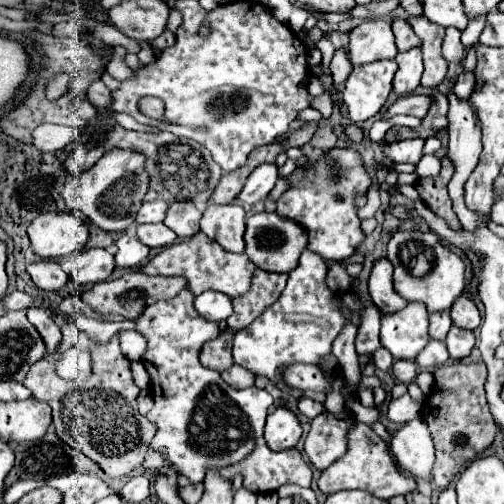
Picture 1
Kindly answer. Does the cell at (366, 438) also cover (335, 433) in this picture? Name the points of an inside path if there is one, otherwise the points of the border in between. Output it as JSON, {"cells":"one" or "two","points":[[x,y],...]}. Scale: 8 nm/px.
{"cells":"two","points":[[320,473],[346,453],[347,432],[353,420]]}

